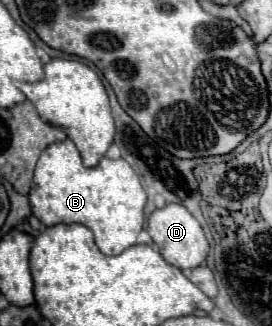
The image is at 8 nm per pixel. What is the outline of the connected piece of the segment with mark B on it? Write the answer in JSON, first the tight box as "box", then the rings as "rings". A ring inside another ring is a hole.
{"box":[30,139,170,255],"rings":[[[66,139],[64,143],[52,143],[50,147],[46,147],[44,151],[42,151],[42,155],[40,155],[40,159],[38,159],[38,165],[36,165],[36,171],[34,171],[34,181],[32,181],[32,187],[30,187],[30,207],[32,207],[32,215],[34,217],[38,217],[38,221],[42,223],[42,225],[46,225],[46,227],[52,227],[52,225],[58,225],[58,223],[80,223],[80,225],[86,225],[92,233],[94,233],[94,239],[96,239],[96,245],[98,245],[98,249],[104,253],[104,255],[120,255],[124,249],[128,249],[128,247],[134,247],[134,245],[141,245],[140,243],[140,235],[146,231],[146,235],[148,235],[148,239],[150,239],[150,243],[145,244],[154,244],[152,241],[152,237],[150,237],[150,233],[148,233],[148,219],[150,219],[150,215],[156,211],[156,209],[162,209],[162,207],[166,207],[166,205],[170,205],[170,203],[166,203],[166,199],[160,195],[160,193],[156,193],[156,195],[148,195],[148,191],[146,191],[146,185],[142,183],[142,179],[140,179],[140,175],[138,173],[134,173],[132,171],[132,167],[128,167],[128,163],[124,163],[124,159],[121,159],[122,152],[118,154],[118,159],[108,159],[108,157],[102,157],[102,161],[96,165],[96,167],[84,167],[82,165],[82,159],[80,159],[80,153],[78,153],[78,149],[76,149],[76,145],[70,141],[70,139]]]}

